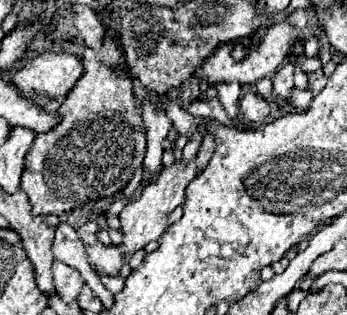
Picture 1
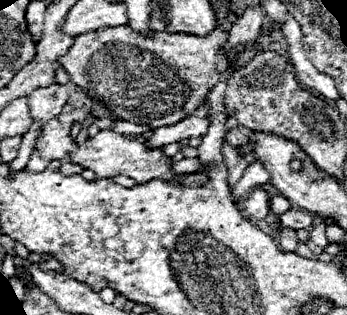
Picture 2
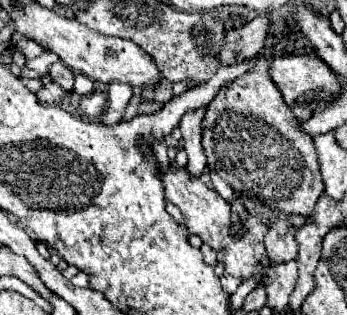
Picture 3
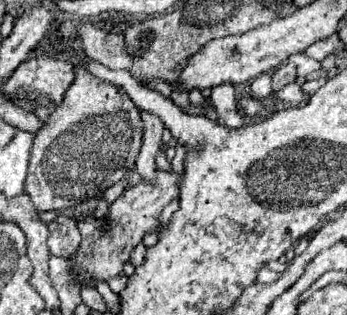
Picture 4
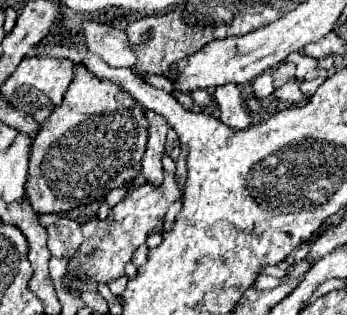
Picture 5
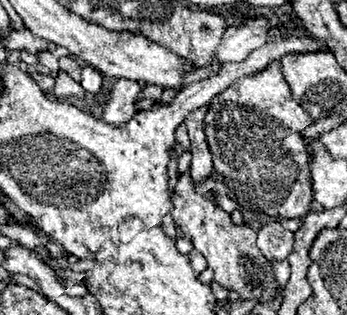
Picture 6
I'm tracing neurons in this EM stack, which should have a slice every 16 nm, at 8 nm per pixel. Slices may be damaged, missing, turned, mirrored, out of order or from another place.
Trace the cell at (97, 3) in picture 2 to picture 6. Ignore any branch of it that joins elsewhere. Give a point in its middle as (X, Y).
(330, 178)

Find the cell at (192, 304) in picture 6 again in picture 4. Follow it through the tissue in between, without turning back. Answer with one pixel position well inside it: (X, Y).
(251, 194)

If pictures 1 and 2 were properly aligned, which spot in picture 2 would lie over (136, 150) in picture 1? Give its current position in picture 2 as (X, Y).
(166, 115)

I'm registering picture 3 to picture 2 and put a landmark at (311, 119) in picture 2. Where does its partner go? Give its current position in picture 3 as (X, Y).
(144, 18)

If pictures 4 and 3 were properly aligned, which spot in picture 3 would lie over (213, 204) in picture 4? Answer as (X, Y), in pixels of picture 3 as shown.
(133, 206)

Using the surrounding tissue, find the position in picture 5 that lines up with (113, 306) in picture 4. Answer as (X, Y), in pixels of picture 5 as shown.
(113, 307)

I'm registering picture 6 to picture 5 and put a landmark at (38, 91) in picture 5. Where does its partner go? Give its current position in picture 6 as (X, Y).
(315, 85)

